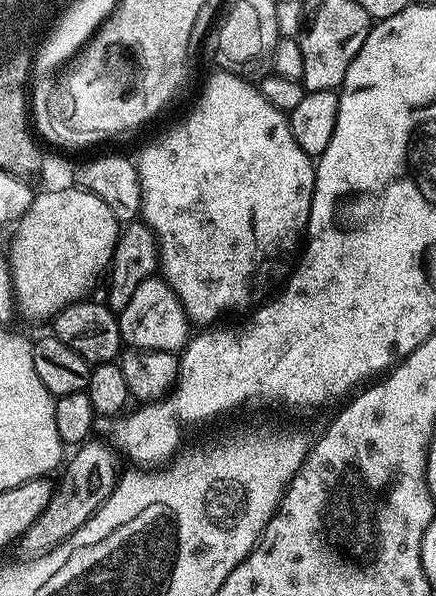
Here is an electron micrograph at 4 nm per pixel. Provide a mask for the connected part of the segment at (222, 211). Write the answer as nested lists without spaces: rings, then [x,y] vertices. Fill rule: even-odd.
[[[225,69],[215,70],[215,75],[210,75],[206,79],[206,84],[202,87],[202,92],[198,95],[198,100],[194,103],[194,108],[187,113],[186,119],[182,119],[179,123],[174,123],[170,128],[167,129],[163,135],[158,135],[146,148],[143,149],[139,155],[136,155],[136,166],[138,168],[138,181],[142,186],[142,204],[140,206],[140,219],[141,222],[145,223],[147,227],[150,228],[151,234],[154,235],[157,251],[158,251],[158,266],[160,268],[161,278],[166,280],[167,286],[174,291],[180,305],[186,311],[186,318],[190,320],[191,324],[198,325],[198,323],[206,323],[202,325],[214,325],[219,322],[217,321],[221,315],[226,315],[229,311],[234,311],[237,307],[246,307],[250,302],[253,301],[254,295],[262,294],[269,296],[271,292],[275,290],[289,276],[292,268],[296,263],[296,256],[299,254],[300,248],[304,243],[304,236],[306,234],[306,226],[310,220],[310,210],[312,209],[312,197],[314,196],[314,168],[316,166],[315,160],[311,156],[304,153],[304,149],[300,149],[300,145],[296,145],[296,137],[292,137],[292,129],[290,128],[290,120],[288,118],[287,112],[276,109],[276,105],[272,105],[264,97],[261,86],[255,85],[254,87],[249,78],[234,75],[231,71]]]

